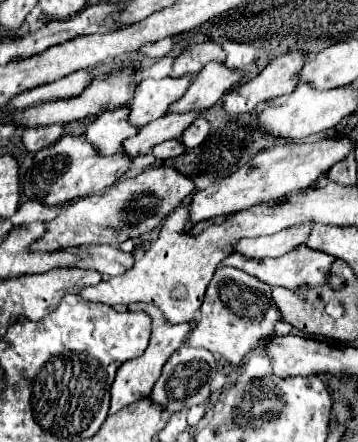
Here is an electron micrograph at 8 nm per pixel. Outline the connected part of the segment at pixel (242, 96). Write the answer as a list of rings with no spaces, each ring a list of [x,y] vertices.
[[[300,51],[276,57],[256,77],[234,87],[224,95],[224,113],[228,115],[248,113],[258,103],[292,93],[298,85],[296,75],[302,65],[304,65],[304,55]]]

